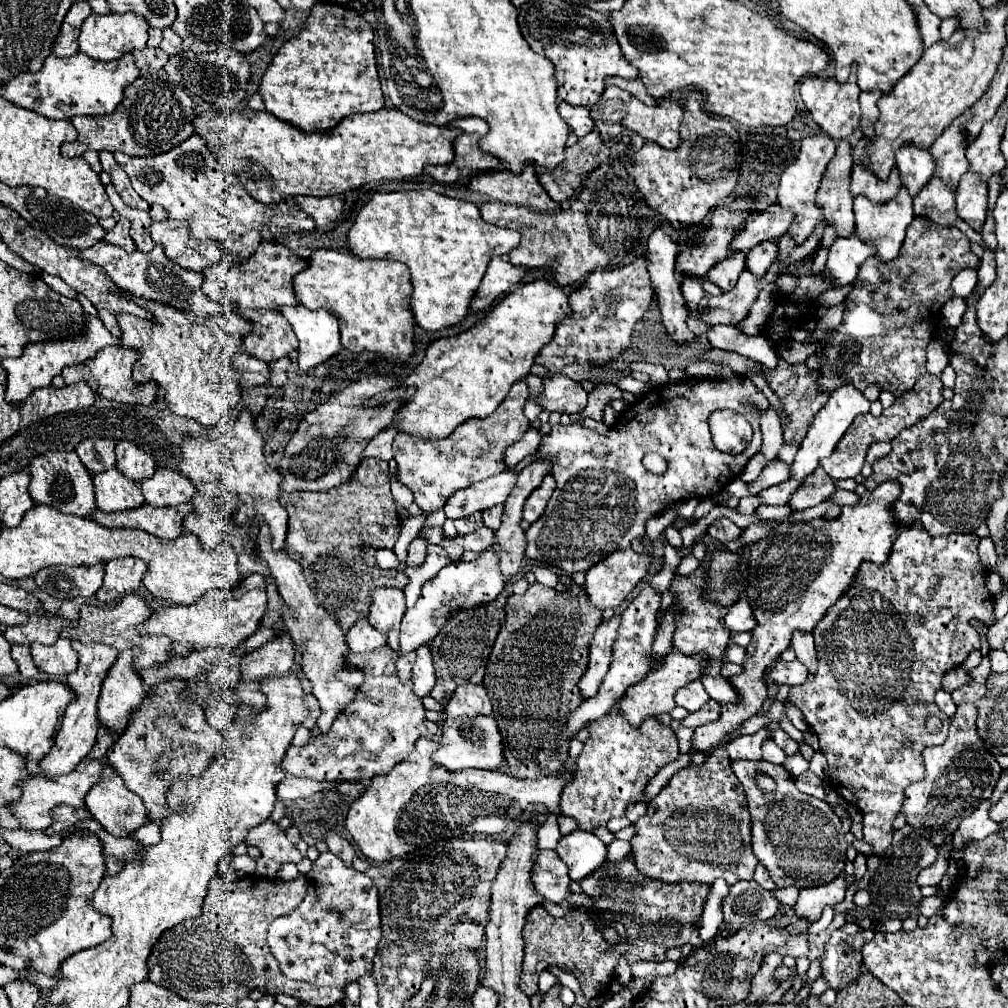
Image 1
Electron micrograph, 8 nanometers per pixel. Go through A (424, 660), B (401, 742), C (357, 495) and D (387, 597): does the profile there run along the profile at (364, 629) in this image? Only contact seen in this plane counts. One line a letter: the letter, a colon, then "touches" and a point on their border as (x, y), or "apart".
A: apart
B: touches (367, 652)
C: touches (354, 622)
D: touches (378, 630)

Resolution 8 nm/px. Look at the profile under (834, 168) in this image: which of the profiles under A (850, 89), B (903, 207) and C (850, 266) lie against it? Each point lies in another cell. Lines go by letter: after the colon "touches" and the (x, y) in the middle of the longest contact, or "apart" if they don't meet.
A: touches (846, 141)
B: touches (853, 215)
C: touches (845, 236)

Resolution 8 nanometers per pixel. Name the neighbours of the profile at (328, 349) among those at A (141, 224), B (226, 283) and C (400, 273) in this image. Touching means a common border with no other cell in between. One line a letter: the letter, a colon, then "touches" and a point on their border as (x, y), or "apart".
A: apart
B: touches (289, 305)
C: touches (329, 312)

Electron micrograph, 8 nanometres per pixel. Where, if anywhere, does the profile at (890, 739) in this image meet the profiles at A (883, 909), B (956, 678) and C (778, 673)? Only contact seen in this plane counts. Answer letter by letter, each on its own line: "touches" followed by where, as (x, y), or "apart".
A: touches (889, 845)
B: touches (947, 672)
C: touches (801, 683)

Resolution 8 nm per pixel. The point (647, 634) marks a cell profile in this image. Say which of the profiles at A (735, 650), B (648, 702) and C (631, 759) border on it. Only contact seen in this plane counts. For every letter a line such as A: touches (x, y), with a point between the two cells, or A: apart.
A: apart
B: touches (632, 686)
C: touches (600, 718)

